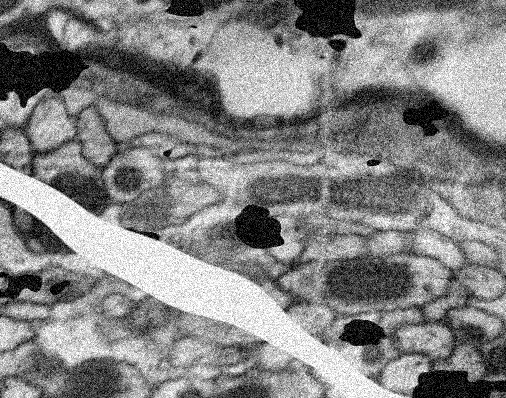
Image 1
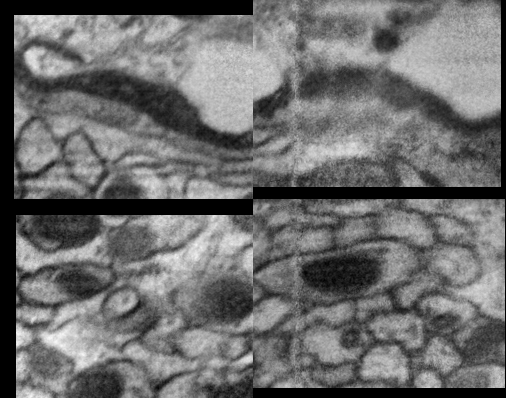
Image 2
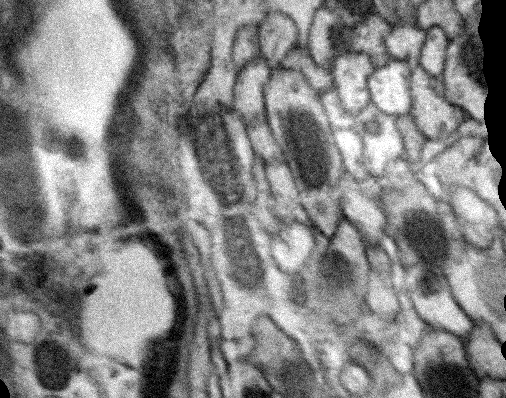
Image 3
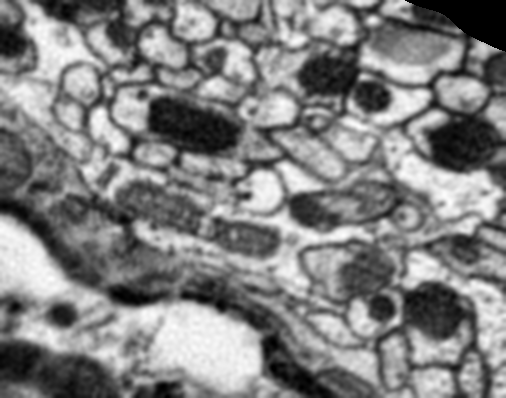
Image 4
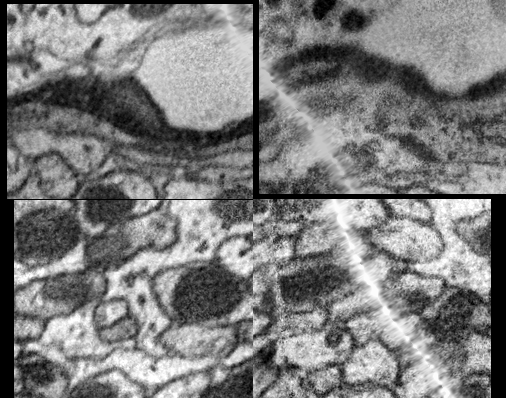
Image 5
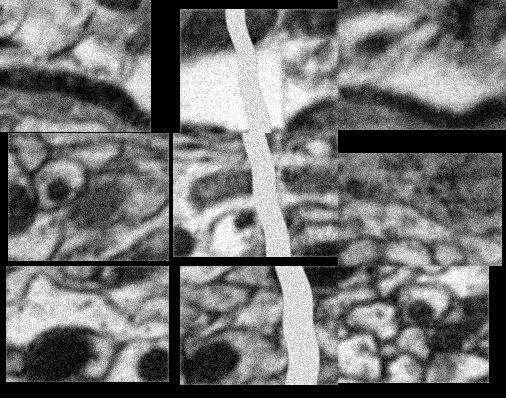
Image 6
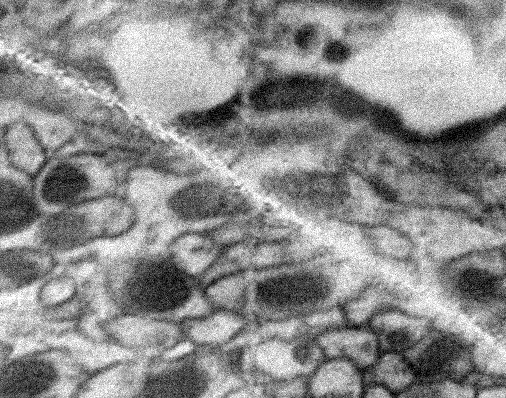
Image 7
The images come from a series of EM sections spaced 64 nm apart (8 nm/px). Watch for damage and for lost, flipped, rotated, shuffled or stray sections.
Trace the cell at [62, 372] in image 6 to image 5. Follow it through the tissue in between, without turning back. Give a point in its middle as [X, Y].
[112, 397]

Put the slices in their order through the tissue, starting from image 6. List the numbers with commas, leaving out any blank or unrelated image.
6, 4, 1, 3, 2, 7, 5

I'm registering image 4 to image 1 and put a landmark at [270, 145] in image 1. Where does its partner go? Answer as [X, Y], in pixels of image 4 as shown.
[238, 287]

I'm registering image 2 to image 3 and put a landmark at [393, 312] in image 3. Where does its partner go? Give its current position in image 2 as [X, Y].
[184, 350]

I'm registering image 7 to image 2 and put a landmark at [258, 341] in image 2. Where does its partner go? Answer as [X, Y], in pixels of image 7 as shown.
[213, 355]

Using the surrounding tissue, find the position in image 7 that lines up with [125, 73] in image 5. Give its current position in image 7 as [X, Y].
[93, 49]

